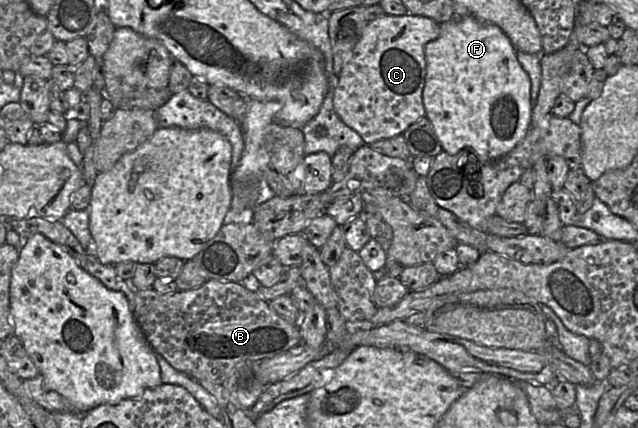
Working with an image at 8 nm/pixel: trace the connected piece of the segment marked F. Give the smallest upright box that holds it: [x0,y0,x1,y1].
[422,16,532,162]

